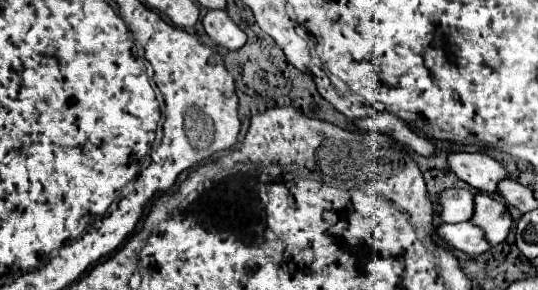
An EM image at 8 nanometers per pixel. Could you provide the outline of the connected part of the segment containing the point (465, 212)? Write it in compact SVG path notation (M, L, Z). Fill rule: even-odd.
M447 189L441 193L441 217L445 223L469 221L475 213L473 193L467 189Z

